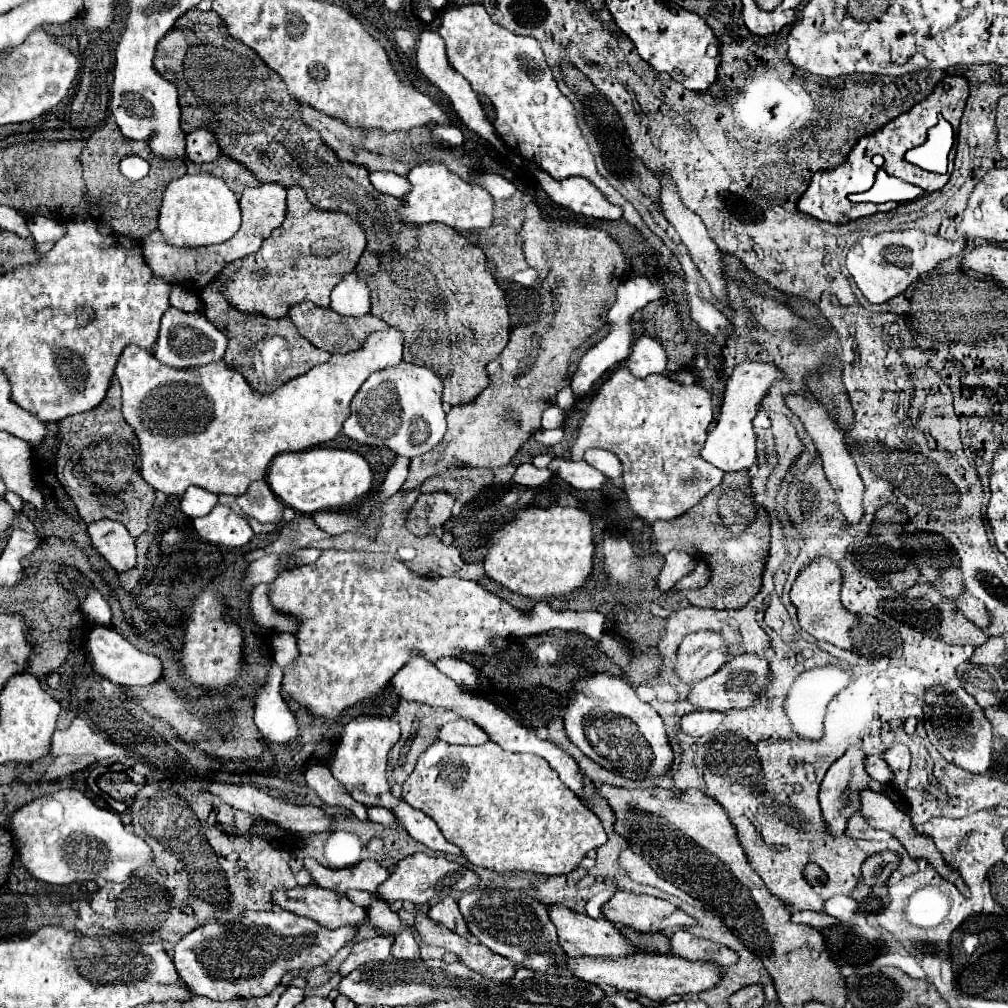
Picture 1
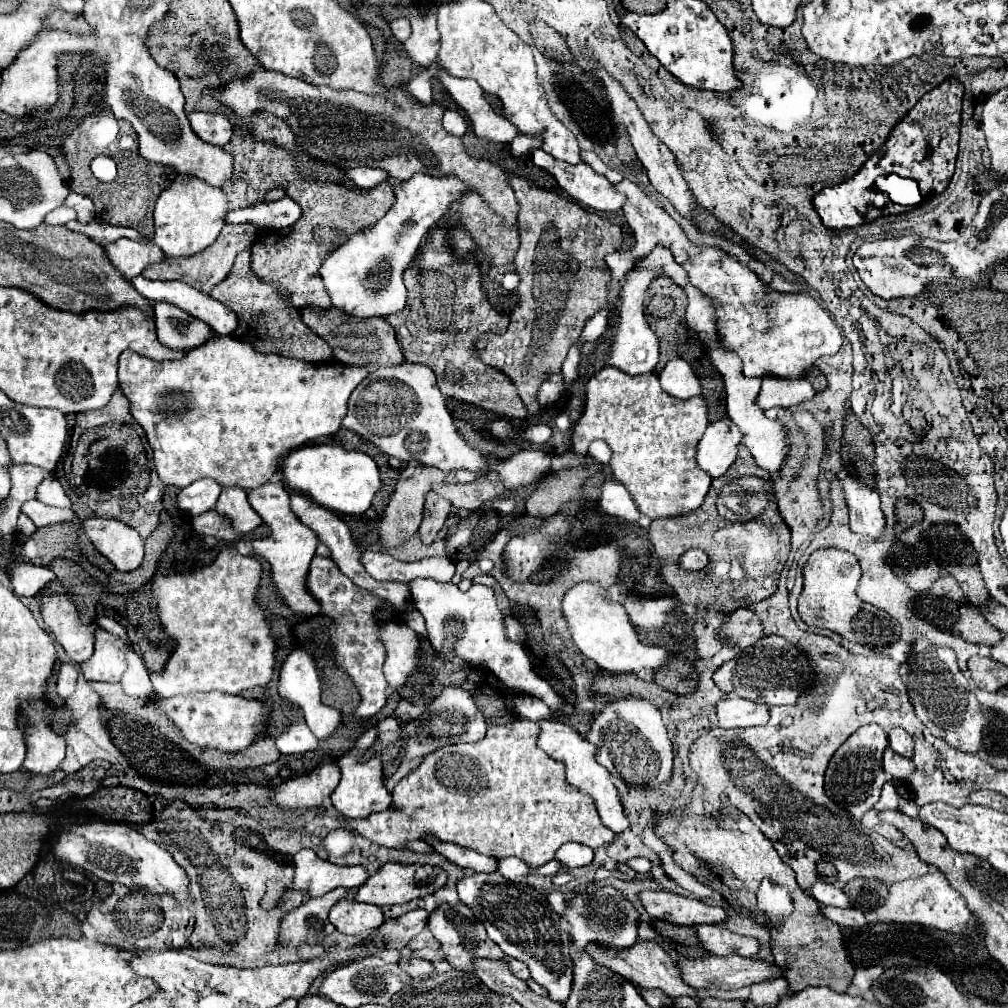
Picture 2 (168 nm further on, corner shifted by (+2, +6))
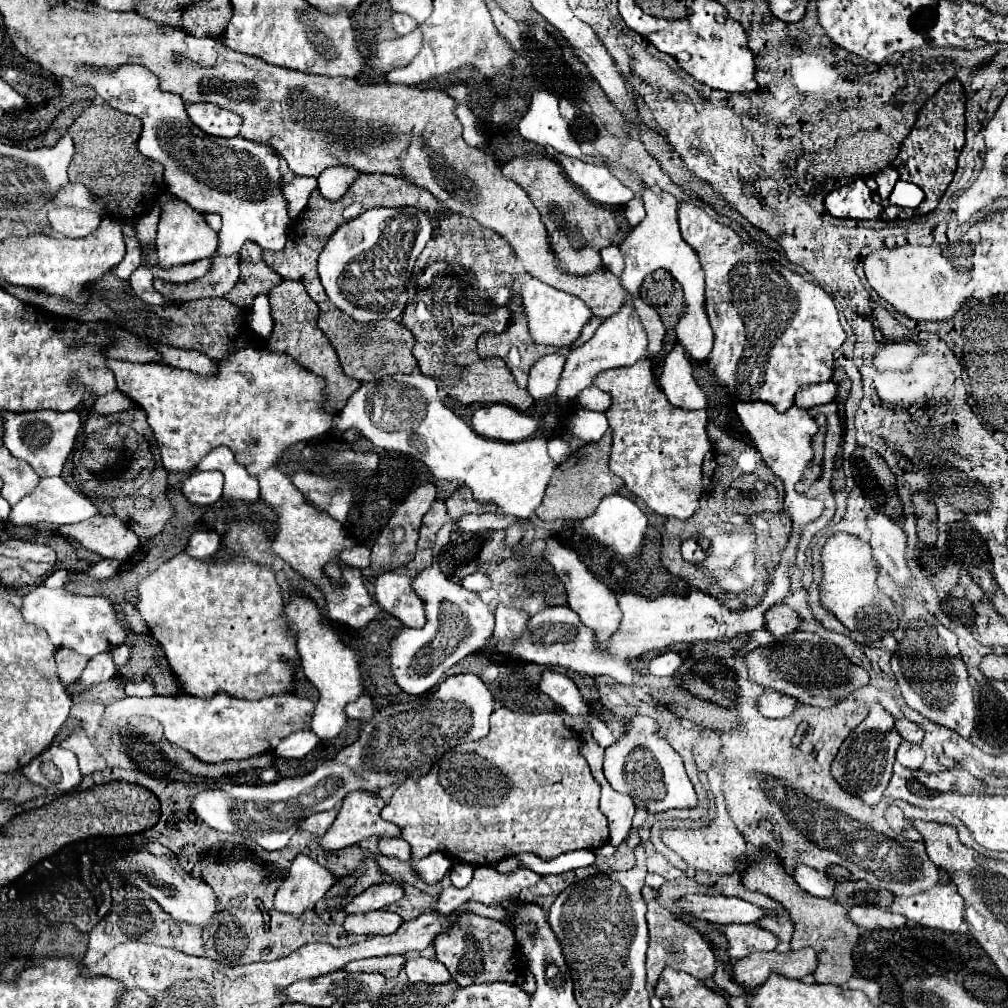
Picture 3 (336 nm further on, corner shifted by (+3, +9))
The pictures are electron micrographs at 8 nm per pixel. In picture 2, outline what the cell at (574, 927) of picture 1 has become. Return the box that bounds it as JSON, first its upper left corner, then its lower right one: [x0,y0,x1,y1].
[586,939,696,997]

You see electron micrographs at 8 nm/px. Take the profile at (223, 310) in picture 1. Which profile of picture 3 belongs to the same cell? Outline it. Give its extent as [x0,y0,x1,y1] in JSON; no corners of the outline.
[225,242,281,312]

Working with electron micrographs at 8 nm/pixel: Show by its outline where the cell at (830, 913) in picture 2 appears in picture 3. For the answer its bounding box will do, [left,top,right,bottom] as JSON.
[849,906,907,930]

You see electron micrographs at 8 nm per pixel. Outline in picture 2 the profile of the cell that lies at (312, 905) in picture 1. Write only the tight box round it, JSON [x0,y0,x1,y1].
[328,899,384,935]

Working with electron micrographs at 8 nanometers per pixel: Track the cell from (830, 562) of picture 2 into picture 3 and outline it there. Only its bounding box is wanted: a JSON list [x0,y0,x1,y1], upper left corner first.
[821,532,899,642]

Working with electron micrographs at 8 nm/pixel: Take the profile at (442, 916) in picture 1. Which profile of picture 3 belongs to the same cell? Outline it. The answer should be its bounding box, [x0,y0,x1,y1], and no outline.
[435,912,525,986]

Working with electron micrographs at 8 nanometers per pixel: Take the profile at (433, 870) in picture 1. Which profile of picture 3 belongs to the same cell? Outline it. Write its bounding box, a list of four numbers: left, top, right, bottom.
[345,882,403,914]

